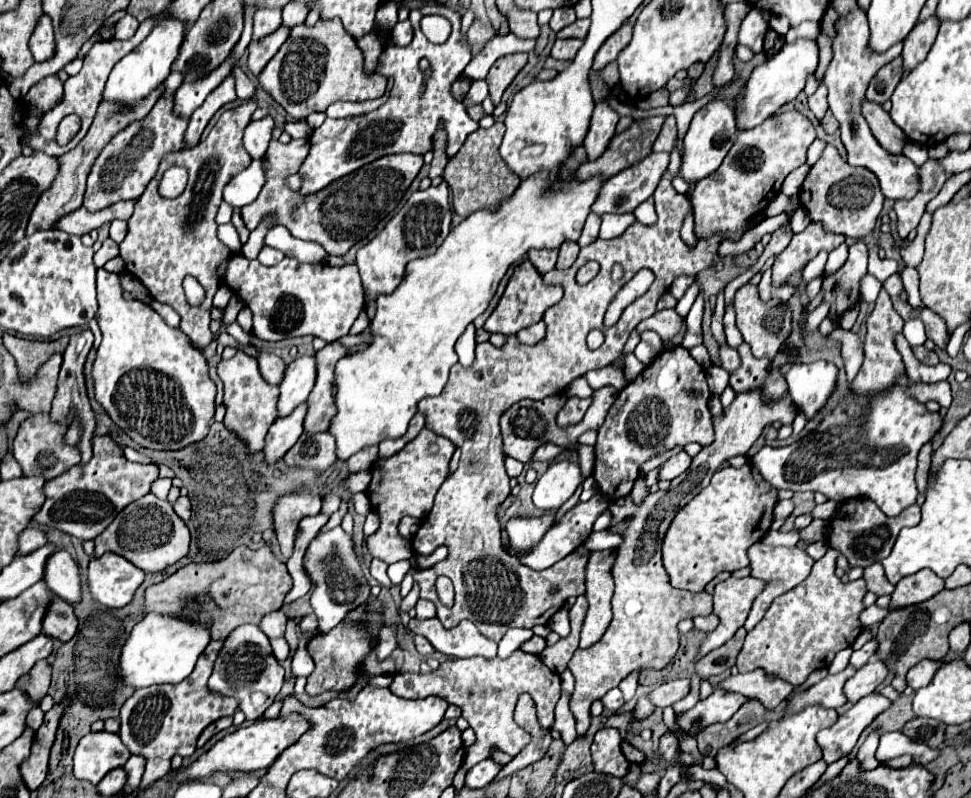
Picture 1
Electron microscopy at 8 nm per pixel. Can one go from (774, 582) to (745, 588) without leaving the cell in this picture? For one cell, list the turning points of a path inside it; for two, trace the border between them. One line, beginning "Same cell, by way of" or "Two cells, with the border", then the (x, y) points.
Two cells, with the border (744, 627), (755, 597), (765, 588), (764, 581), (750, 576)

